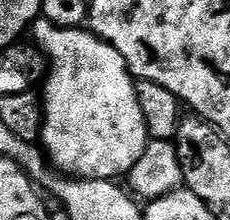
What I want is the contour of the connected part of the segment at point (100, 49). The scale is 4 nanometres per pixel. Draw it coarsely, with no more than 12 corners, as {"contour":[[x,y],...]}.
{"contour":[[43,17],[42,147],[73,179],[127,176],[150,140],[128,66]]}

